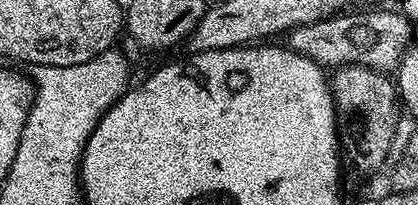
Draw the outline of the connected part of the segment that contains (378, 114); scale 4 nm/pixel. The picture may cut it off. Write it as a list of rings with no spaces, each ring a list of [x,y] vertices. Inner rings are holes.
[[[349,64],[347,67],[335,69],[330,87],[332,100],[336,103],[338,139],[347,163],[349,160],[360,172],[372,172],[384,163],[385,167],[397,143],[397,85],[383,72],[375,72],[373,68],[361,64]]]

